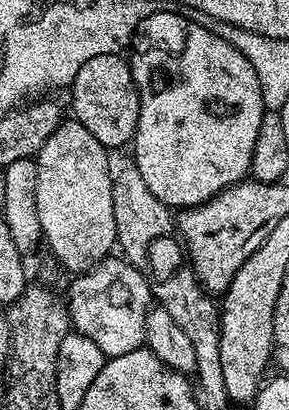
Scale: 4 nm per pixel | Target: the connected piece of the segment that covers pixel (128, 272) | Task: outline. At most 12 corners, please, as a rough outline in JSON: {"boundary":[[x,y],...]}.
{"boundary":[[121,256],[70,285],[70,324],[106,358],[143,348],[152,285]]}

